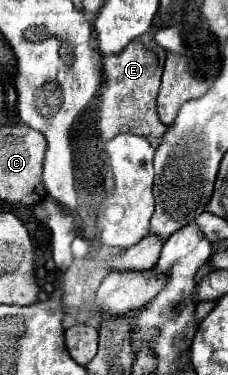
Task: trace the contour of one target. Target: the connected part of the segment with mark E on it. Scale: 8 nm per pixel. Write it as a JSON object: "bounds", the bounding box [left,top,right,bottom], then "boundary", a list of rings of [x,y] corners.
{"bounds":[99,33,167,141],"boundary":[[[145,33],[133,39],[121,53],[105,55],[103,57],[103,77],[105,87],[101,93],[101,107],[99,107],[99,133],[103,141],[113,139],[121,133],[133,133],[141,137],[163,137],[165,125],[159,121],[155,111],[157,105],[157,91],[161,83],[161,73],[165,65],[167,51],[157,45],[153,33]]]}

